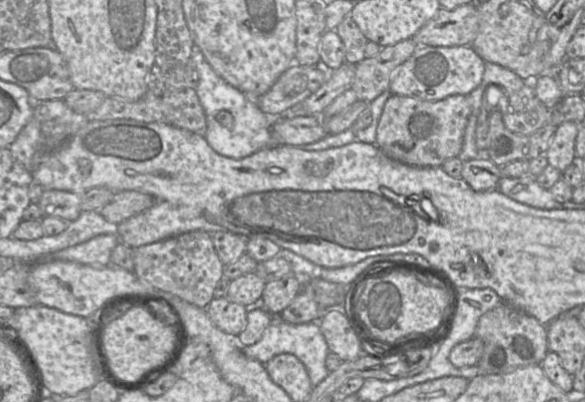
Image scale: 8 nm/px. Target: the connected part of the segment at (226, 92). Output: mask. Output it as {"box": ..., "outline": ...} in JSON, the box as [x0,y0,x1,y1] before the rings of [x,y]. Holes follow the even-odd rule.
{"box":[191,44,276,159],"outline":[[[195,44],[191,59],[198,70],[199,84],[195,90],[206,116],[207,126],[204,136],[209,146],[218,154],[233,159],[243,159],[261,149],[276,146],[276,140],[271,132],[271,127],[275,123],[274,116],[261,111],[254,98],[237,90],[216,74]],[[221,111],[228,111],[232,115],[231,127],[218,122],[217,114]]]}

